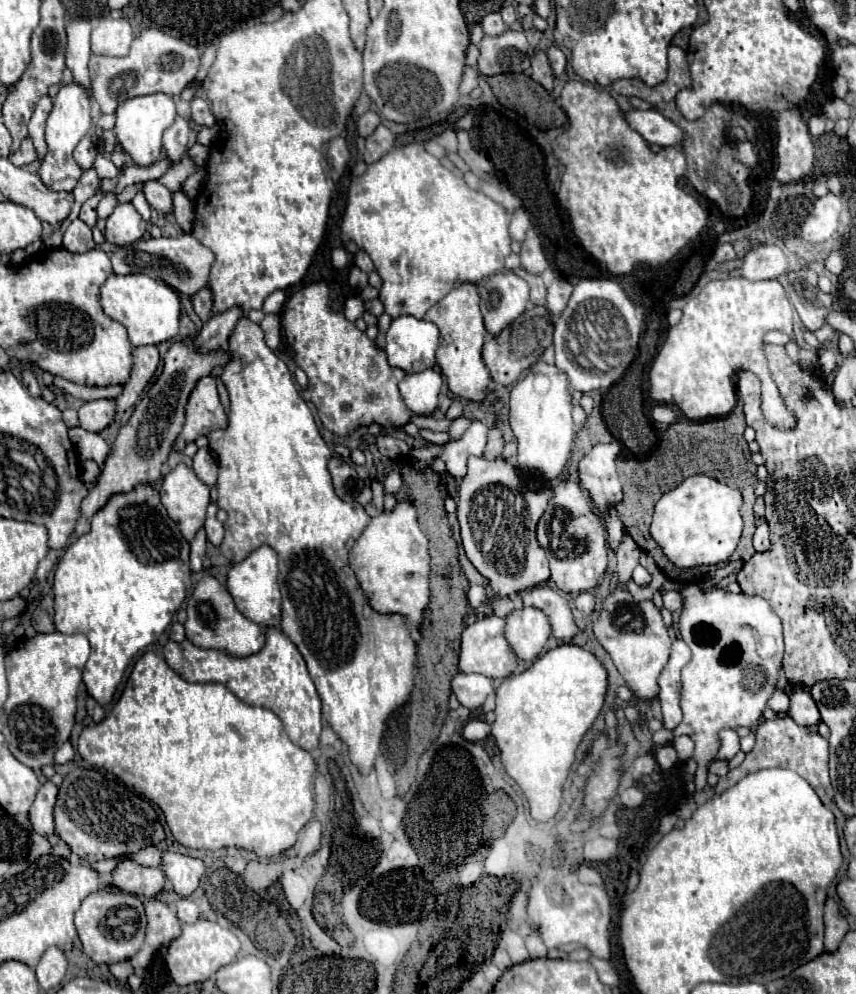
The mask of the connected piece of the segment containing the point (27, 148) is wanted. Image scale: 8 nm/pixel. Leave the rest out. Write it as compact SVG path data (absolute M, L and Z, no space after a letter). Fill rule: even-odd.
M24 139L24 141L22 141L22 147L20 147L16 153L12 153L8 159L10 159L12 165L16 165L16 167L24 167L24 165L36 161L36 153L34 153L32 141L30 141L30 139Z

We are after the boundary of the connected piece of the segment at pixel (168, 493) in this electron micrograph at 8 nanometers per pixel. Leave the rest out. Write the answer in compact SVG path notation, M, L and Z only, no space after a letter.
M180 463L162 479L160 497L168 517L172 517L182 535L192 541L206 521L206 509L210 503L208 485L196 477L192 467Z

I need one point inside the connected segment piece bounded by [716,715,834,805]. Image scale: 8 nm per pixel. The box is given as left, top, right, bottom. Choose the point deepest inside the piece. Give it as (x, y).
(780, 742)

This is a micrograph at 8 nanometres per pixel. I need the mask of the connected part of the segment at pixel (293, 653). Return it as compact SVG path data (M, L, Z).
M268 627L264 631L264 637L266 637L264 647L258 653L242 659L230 657L228 653L216 649L200 649L190 641L182 643L168 641L164 645L164 659L172 667L172 671L178 673L184 681L222 683L240 701L274 711L282 719L284 729L292 739L292 743L300 745L302 749L314 751L320 743L320 731L322 731L322 701L314 687L314 681L308 675L300 651L280 629Z

